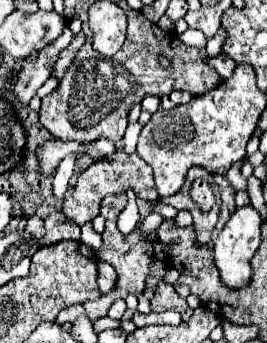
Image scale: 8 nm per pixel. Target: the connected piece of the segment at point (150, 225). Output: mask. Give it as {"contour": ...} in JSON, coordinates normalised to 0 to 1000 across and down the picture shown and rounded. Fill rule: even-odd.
{"contour":[[[566,618],[551,636],[528,641],[528,671],[536,671],[543,682],[558,682],[558,676],[588,671],[588,659],[596,659],[603,647],[610,647],[610,630],[603,630],[596,618]]]}

